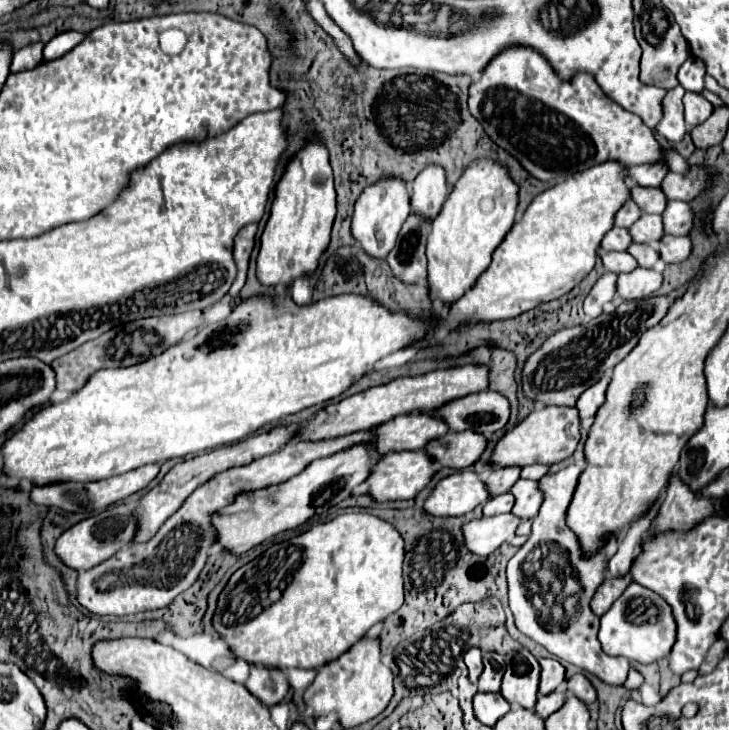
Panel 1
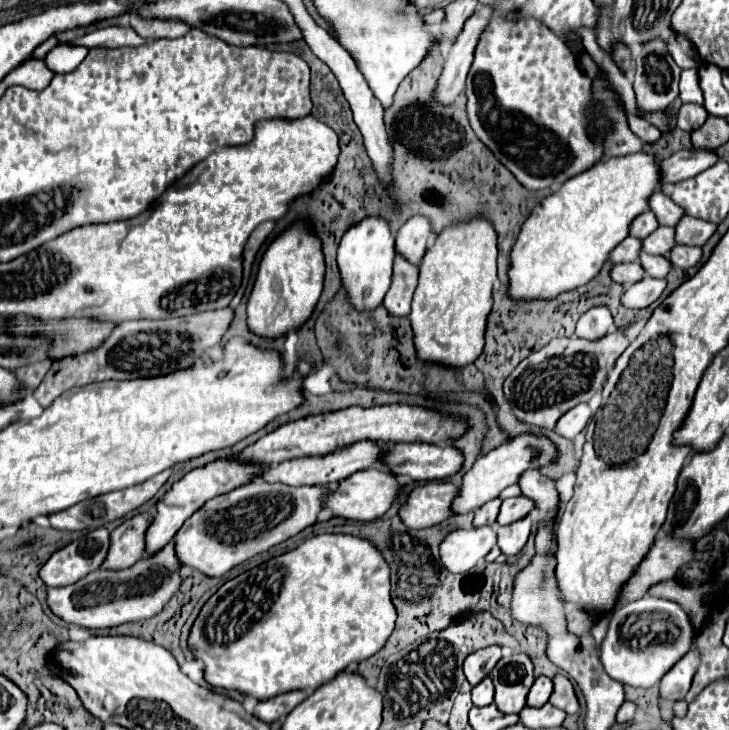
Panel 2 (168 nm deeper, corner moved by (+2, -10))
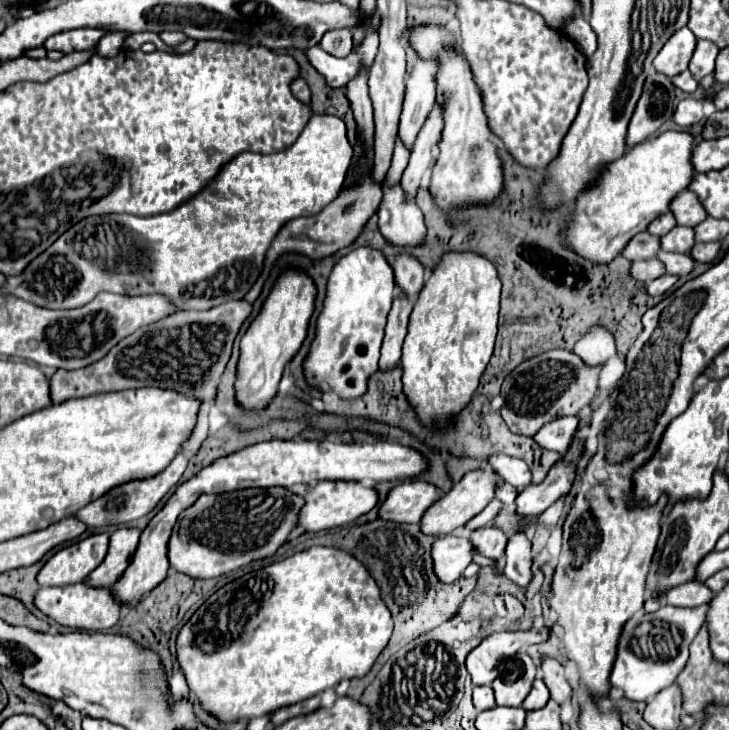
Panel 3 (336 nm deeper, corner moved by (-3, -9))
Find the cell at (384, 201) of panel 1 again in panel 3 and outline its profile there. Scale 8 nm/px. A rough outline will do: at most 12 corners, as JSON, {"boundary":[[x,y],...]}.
{"boundary":[[338,259],[304,361],[344,399],[378,369],[394,271]]}

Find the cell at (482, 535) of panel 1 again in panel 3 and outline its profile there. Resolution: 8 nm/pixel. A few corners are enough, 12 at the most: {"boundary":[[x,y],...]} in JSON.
{"boundary":[[444,535],[432,545],[438,579],[454,583],[476,547],[466,537]]}

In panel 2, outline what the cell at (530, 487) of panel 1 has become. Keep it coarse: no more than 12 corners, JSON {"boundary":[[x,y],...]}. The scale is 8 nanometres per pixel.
{"boundary":[[531,516],[497,528],[497,546],[517,556],[529,538]]}

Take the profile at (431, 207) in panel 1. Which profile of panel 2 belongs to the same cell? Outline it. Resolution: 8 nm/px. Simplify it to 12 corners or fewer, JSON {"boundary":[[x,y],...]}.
{"boundary":[[413,216],[397,234],[395,250],[419,266],[431,236],[429,220]]}

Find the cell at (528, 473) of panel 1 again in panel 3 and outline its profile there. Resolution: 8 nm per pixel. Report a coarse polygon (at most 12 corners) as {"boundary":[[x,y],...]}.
{"boundary":[[494,499],[466,527],[476,529],[497,516],[504,504]]}

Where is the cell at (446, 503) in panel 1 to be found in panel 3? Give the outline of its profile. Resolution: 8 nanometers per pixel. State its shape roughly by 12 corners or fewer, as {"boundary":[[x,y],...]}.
{"boundary":[[414,479],[394,487],[380,517],[420,523],[440,489]]}

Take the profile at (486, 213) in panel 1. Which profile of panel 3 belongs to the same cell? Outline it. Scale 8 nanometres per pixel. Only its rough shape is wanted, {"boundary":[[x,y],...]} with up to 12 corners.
{"boundary":[[448,251],[400,359],[422,423],[472,399],[494,349],[494,263]]}

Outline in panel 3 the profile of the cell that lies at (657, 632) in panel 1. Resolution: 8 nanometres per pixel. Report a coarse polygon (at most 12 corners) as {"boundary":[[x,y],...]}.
{"boundary":[[710,601],[642,611],[610,683],[648,701],[686,667]]}

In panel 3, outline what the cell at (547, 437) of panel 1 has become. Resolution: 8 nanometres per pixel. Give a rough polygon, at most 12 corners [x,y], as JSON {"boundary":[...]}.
{"boundary":[[494,469],[466,473],[424,513],[422,531],[448,535],[494,499]]}

